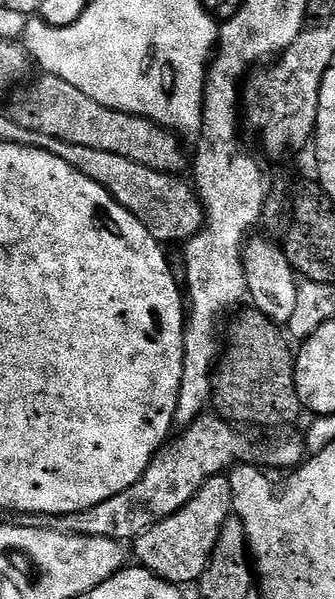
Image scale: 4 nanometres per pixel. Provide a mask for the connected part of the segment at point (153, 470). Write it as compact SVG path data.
M218 415L198 417L191 425L182 430L179 438L168 440L167 444L156 453L149 463L143 477L133 483L125 491L113 495L105 503L97 503L97 507L89 507L85 511L66 513L60 517L50 517L44 513L28 513L22 518L22 525L34 529L52 529L62 533L80 533L86 537L108 537L114 541L134 543L149 527L157 527L161 519L169 519L211 477L226 474L242 463L256 467L294 470L305 460L305 441L299 437L279 437L276 441L250 441L242 437L240 430L230 421L224 421Z

